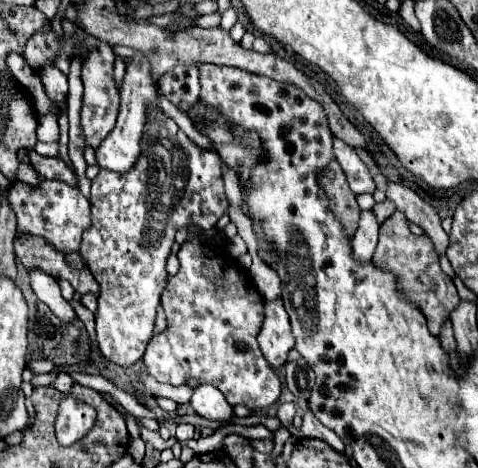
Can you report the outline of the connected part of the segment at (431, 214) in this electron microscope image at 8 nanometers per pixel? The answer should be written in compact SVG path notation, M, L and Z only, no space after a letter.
M397 182L387 184L387 198L395 202L397 210L401 210L407 216L407 220L423 226L425 234L433 240L437 254L443 254L447 250L449 238L441 228L441 218L429 202L425 202L415 190Z

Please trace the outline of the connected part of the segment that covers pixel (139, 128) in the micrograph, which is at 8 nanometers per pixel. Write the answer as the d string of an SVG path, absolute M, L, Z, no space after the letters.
M137 52L135 58L131 60L131 64L127 64L125 78L123 78L123 84L121 84L121 108L119 108L119 116L117 116L117 126L101 142L101 146L97 148L97 164L99 164L99 168L105 168L105 170L111 170L111 172L117 172L117 174L127 174L135 166L135 162L137 162L137 158L141 154L141 138L143 138L143 126L147 122L147 110L149 110L149 106L155 106L155 108L163 110L169 118L173 118L179 124L179 128L185 130L185 134L195 144L199 144L199 146L203 146L207 150L215 150L215 146L211 146L209 138L205 138L203 134L197 134L197 130L193 128L193 122L189 120L187 114L183 114L167 98L159 96L157 84L153 82L153 76L151 76L149 56L143 54L143 52Z

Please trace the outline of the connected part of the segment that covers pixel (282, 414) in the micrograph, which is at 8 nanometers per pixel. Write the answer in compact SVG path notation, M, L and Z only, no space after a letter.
M287 402L287 404L281 404L279 406L277 418L281 420L283 426L291 426L293 424L293 418L295 418L295 412L297 412L297 406L293 402Z

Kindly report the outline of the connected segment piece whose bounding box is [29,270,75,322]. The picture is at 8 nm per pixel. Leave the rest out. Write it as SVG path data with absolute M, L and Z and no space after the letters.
M29 270L29 278L31 278L31 288L33 292L37 294L37 298L41 302L45 302L53 312L55 316L61 320L61 322L71 322L75 318L75 312L73 308L69 306L69 302L61 296L59 292L59 286L57 286L57 280L49 274L43 274L41 270Z

